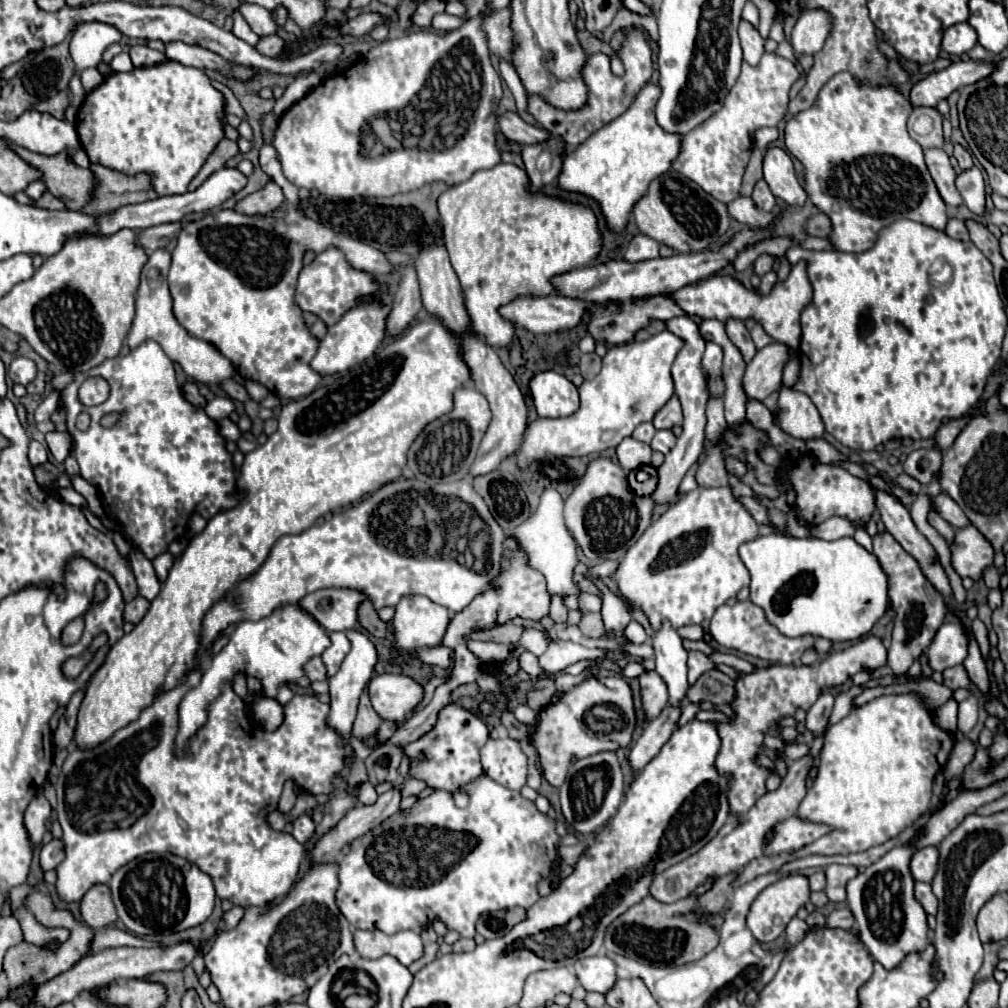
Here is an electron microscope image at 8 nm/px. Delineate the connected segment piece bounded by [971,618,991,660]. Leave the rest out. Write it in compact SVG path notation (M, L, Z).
M975 618L975 620L971 622L971 630L973 630L973 636L975 636L977 644L979 644L981 656L987 660L991 646L989 646L989 638L987 638L987 628L985 628L985 624L983 624L979 618Z

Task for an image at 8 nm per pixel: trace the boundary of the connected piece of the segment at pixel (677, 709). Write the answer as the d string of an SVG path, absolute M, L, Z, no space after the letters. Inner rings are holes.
M687 698L679 706L665 706L661 710L659 718L655 718L655 722L647 724L645 732L635 742L635 746L631 748L631 754L629 754L629 764L633 770L641 770L661 750L661 746L671 738L673 730L677 728L677 720L681 716L685 702L687 702Z

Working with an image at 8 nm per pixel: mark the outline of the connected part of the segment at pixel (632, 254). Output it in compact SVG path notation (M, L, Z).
M643 234L633 236L633 240L627 246L625 260L641 262L641 260L651 260L651 258L659 258L659 242L655 242L649 236L643 236Z

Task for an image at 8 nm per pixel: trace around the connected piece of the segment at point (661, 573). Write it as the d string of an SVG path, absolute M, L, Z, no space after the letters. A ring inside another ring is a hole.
M697 486L687 492L675 506L671 506L645 534L629 548L627 556L621 560L613 582L619 586L621 594L627 600L633 600L647 614L653 628L661 626L661 620L669 620L673 628L685 624L703 624L709 620L715 610L733 598L741 588L749 586L749 570L739 560L737 548L743 542L755 540L759 536L759 526L749 514L749 510L733 496L729 486L707 488Z

